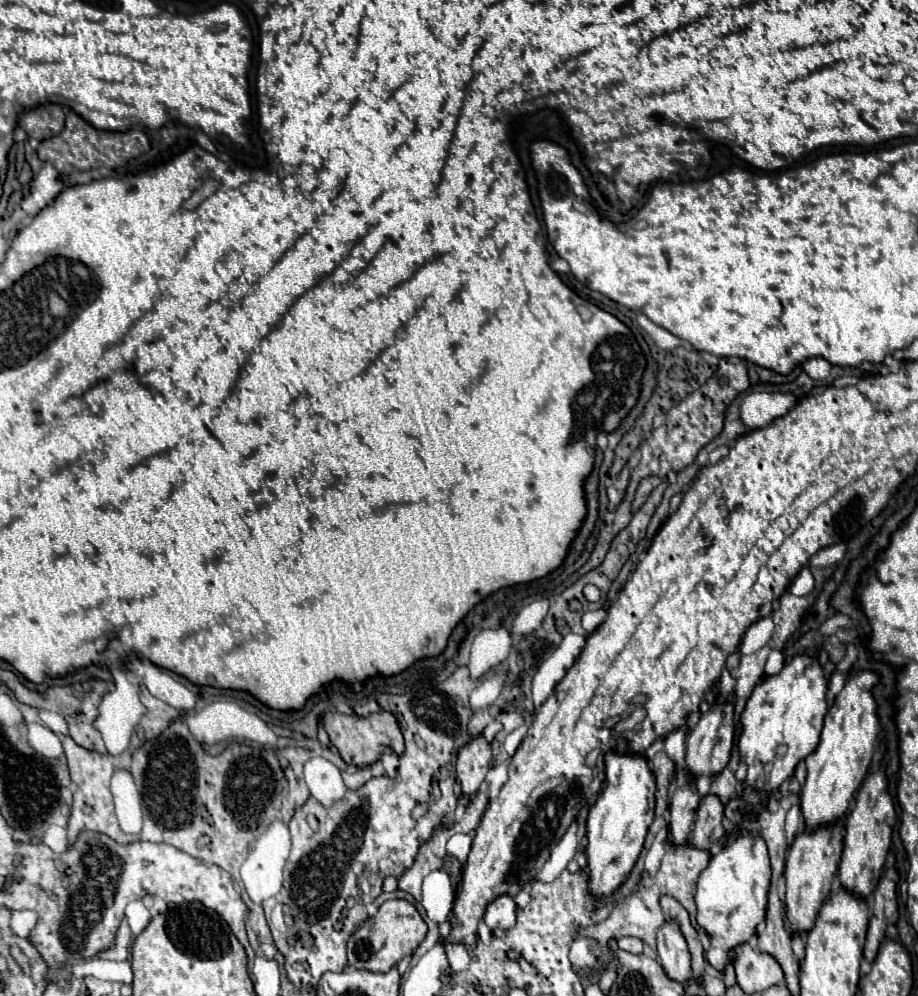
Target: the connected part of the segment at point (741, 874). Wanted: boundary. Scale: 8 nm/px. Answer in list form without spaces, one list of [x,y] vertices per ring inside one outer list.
[[[753,835],[735,837],[731,847],[721,849],[721,853],[717,853],[701,873],[695,895],[697,923],[709,937],[705,959],[717,971],[725,971],[729,967],[729,953],[747,943],[755,935],[757,925],[765,919],[769,881],[771,867],[767,845],[761,837]]]

